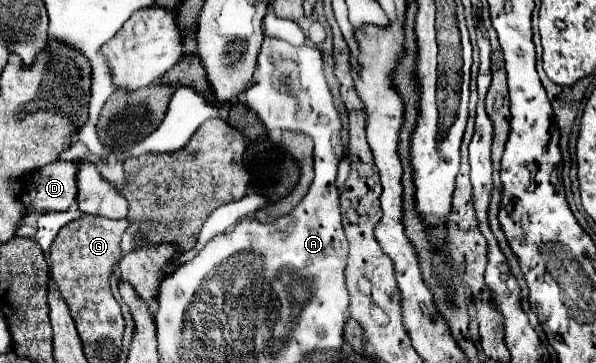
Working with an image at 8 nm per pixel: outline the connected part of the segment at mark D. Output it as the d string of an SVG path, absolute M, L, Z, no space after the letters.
M55 162L47 164L47 168L39 168L31 180L23 178L23 204L27 204L27 212L59 212L59 210L69 210L75 202L77 196L77 186L75 186L75 172L77 164L75 162Z

